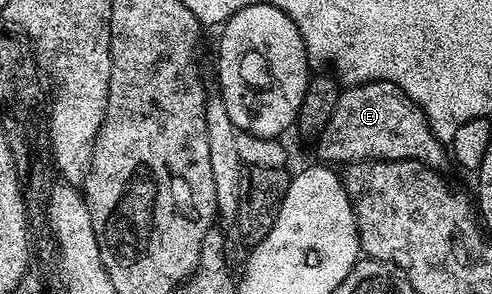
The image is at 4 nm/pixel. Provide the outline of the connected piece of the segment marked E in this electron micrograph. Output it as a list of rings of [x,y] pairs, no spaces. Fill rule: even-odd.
[[[371,79],[369,83],[345,86],[334,109],[334,117],[330,117],[316,141],[316,151],[328,165],[360,163],[364,159],[407,157],[440,169],[450,159],[445,144],[432,132],[424,110],[398,85],[385,79]]]

